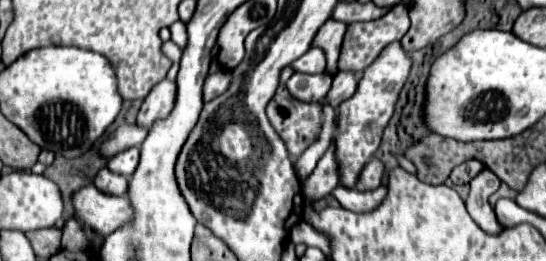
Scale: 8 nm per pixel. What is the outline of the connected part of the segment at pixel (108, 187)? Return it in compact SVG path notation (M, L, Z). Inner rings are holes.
M102 168L94 178L94 186L104 194L124 196L124 190L128 190L128 178L118 176L118 174L110 174L110 170Z

